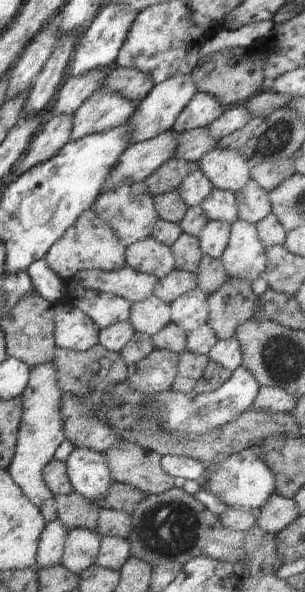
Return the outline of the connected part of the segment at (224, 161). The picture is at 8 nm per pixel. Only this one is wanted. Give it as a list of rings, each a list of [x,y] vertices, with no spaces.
[[[218,143],[204,156],[198,158],[199,169],[210,179],[210,182],[220,190],[236,193],[251,180],[252,163],[238,150],[220,148]]]

